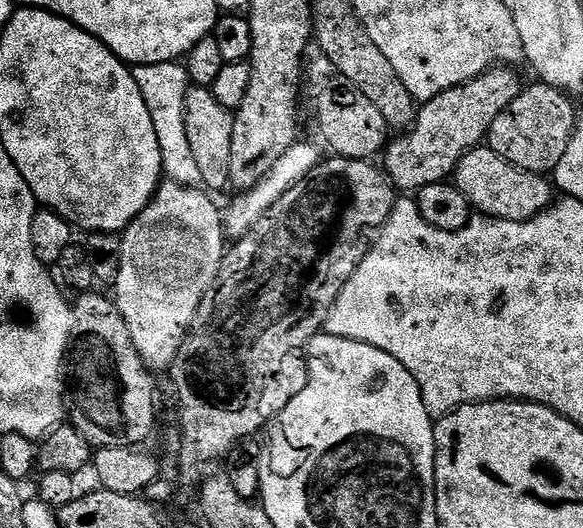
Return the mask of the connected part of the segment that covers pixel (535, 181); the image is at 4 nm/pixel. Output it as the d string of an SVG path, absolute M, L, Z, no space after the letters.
M479 146L464 154L452 180L462 191L464 198L468 198L475 213L480 212L483 217L490 216L495 222L529 222L556 199L556 189L543 173L512 166L512 162L500 158L500 154L496 154L489 146Z

